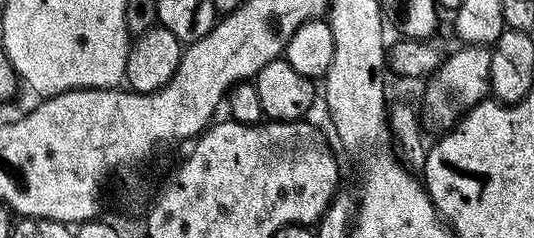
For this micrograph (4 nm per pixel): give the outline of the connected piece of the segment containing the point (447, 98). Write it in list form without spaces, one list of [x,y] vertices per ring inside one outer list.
[[[489,46],[457,47],[455,54],[447,53],[438,69],[429,75],[424,86],[421,105],[424,107],[425,121],[441,128],[453,127],[460,115],[478,102],[487,101],[490,94],[490,73],[492,72],[492,52]]]

